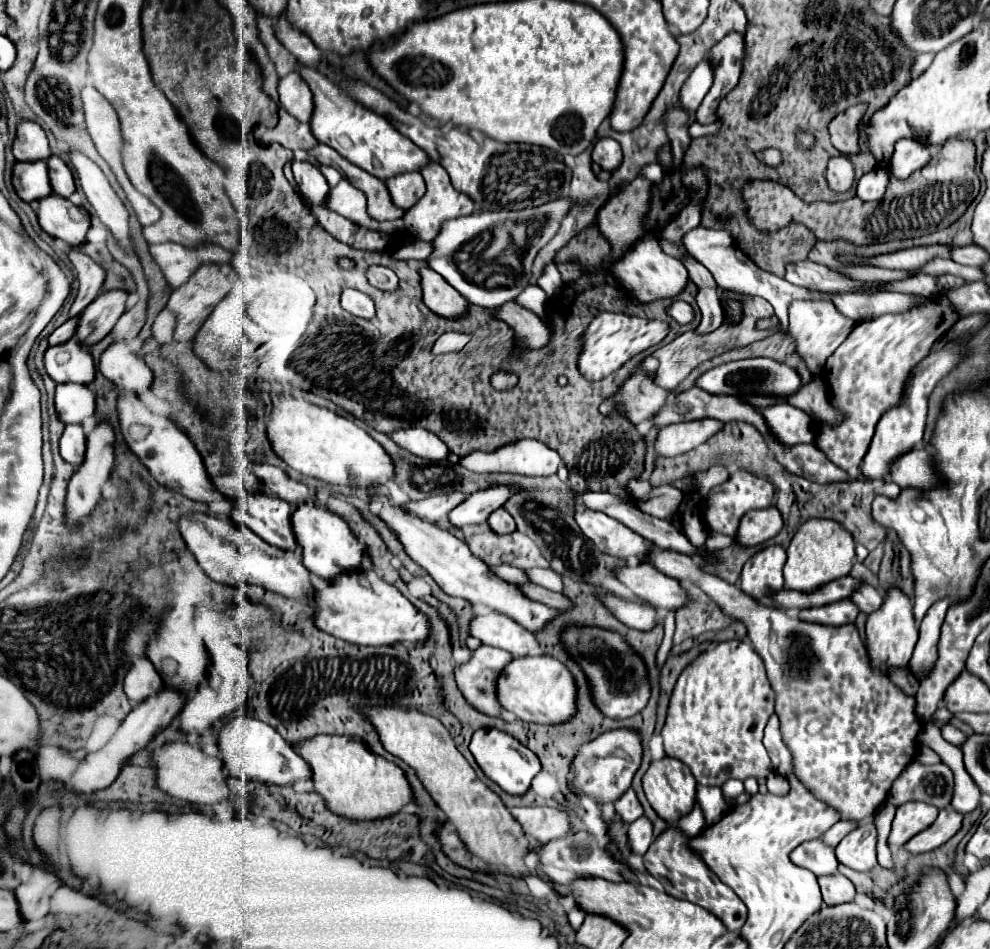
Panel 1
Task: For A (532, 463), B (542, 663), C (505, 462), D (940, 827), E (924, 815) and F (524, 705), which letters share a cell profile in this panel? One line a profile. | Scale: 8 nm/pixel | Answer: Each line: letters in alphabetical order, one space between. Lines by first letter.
A C
B F
D
E

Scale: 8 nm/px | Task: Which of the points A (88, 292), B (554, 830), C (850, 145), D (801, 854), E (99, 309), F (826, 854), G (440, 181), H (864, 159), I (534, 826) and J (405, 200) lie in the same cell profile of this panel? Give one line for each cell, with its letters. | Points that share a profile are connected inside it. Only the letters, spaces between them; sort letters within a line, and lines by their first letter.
A
B I
C
D F
E
G
H
J

